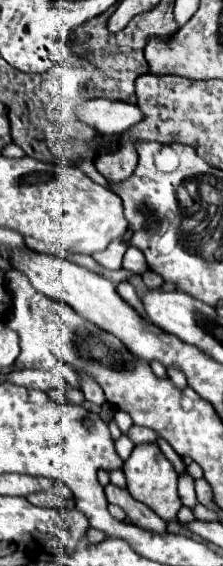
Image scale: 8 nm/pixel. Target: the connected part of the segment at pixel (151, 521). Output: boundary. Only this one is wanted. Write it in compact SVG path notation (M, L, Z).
M108 484L104 488L104 492L106 492L108 502L118 504L126 512L126 516L130 518L132 524L136 524L138 528L148 530L152 534L160 534L160 536L166 534L166 522L160 516L156 516L148 506L134 500L126 490L122 490L122 488L114 486L114 484Z

